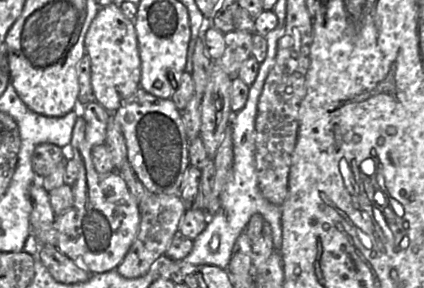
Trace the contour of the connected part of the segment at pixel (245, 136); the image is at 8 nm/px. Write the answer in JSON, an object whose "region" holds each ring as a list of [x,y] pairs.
{"region":[[[285,21],[280,32],[276,28],[270,31],[264,38],[267,40],[267,55],[259,66],[257,77],[249,87],[247,102],[243,109],[233,114],[230,127],[232,129],[233,142],[233,173],[226,183],[221,194],[221,205],[217,213],[208,219],[205,229],[193,240],[193,248],[188,256],[181,260],[184,266],[195,268],[199,265],[209,264],[227,269],[231,259],[233,246],[237,238],[244,232],[251,216],[259,213],[271,227],[273,246],[280,252],[282,244],[281,206],[267,201],[258,187],[258,177],[255,163],[255,119],[257,104],[262,92],[266,77],[275,64],[279,39],[285,32]]]}

